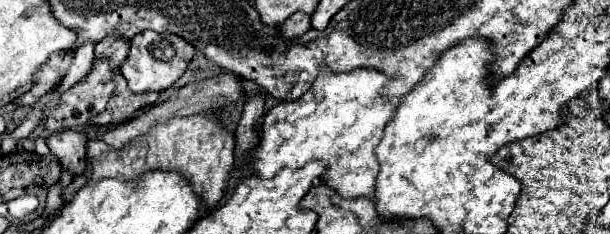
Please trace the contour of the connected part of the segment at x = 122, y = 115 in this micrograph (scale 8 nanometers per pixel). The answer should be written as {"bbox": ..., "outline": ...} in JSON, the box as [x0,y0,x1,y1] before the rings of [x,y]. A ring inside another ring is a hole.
{"bbox":[92,74,158,126],"outline":[[[122,74],[114,76],[116,88],[114,94],[106,106],[106,110],[92,120],[92,124],[100,126],[116,126],[128,118],[132,118],[140,108],[146,108],[158,100],[158,94],[148,92],[148,94],[134,94],[130,88],[126,88],[126,80]],[[154,96],[154,98],[152,98]]]}

